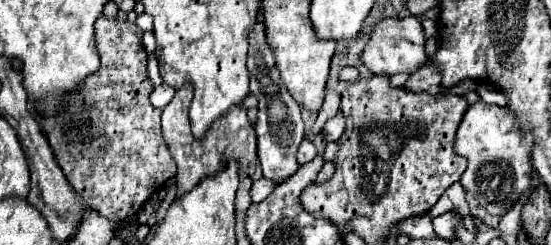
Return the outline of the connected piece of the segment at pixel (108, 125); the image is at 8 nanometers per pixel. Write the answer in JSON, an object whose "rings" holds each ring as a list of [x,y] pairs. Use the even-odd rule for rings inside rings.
{"rings":[[[100,16],[96,20],[96,52],[100,56],[100,68],[86,80],[80,100],[72,100],[64,114],[40,122],[64,176],[80,194],[84,206],[96,208],[110,220],[124,220],[132,214],[136,216],[144,202],[176,174],[176,164],[160,132],[162,112],[150,104],[150,92],[154,86],[146,74],[146,50],[142,48],[140,38],[142,30],[136,24]]]}

